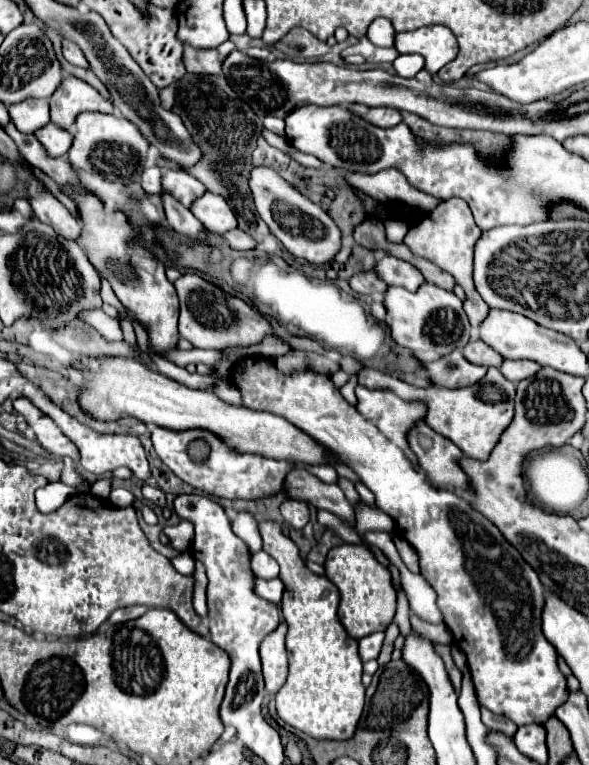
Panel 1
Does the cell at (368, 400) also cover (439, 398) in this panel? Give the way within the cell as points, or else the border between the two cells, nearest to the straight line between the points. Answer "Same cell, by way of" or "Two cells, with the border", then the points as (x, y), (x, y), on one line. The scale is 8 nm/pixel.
Two cells, with the border (358, 384), (372, 390), (393, 392), (406, 402), (423, 403), (426, 407), (424, 420)

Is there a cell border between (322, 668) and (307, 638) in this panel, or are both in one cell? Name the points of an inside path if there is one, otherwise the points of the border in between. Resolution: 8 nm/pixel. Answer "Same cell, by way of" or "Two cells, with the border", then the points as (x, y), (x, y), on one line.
Same cell, by way of (320, 665)

